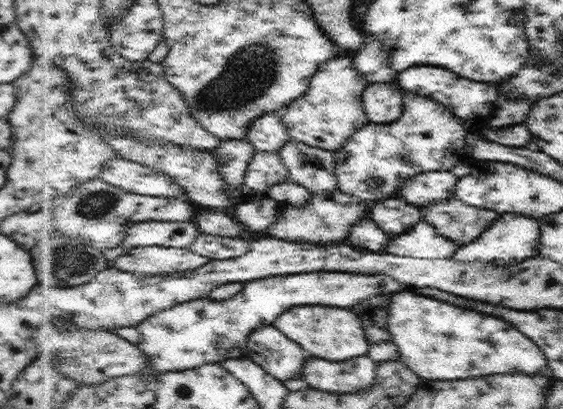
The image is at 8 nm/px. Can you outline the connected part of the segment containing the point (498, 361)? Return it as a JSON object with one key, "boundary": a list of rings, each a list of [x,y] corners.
{"boundary":[[[411,287],[392,295],[389,315],[391,332],[401,351],[400,360],[418,375],[446,381],[504,373],[547,373],[544,352],[507,320],[420,295],[414,290]]]}

